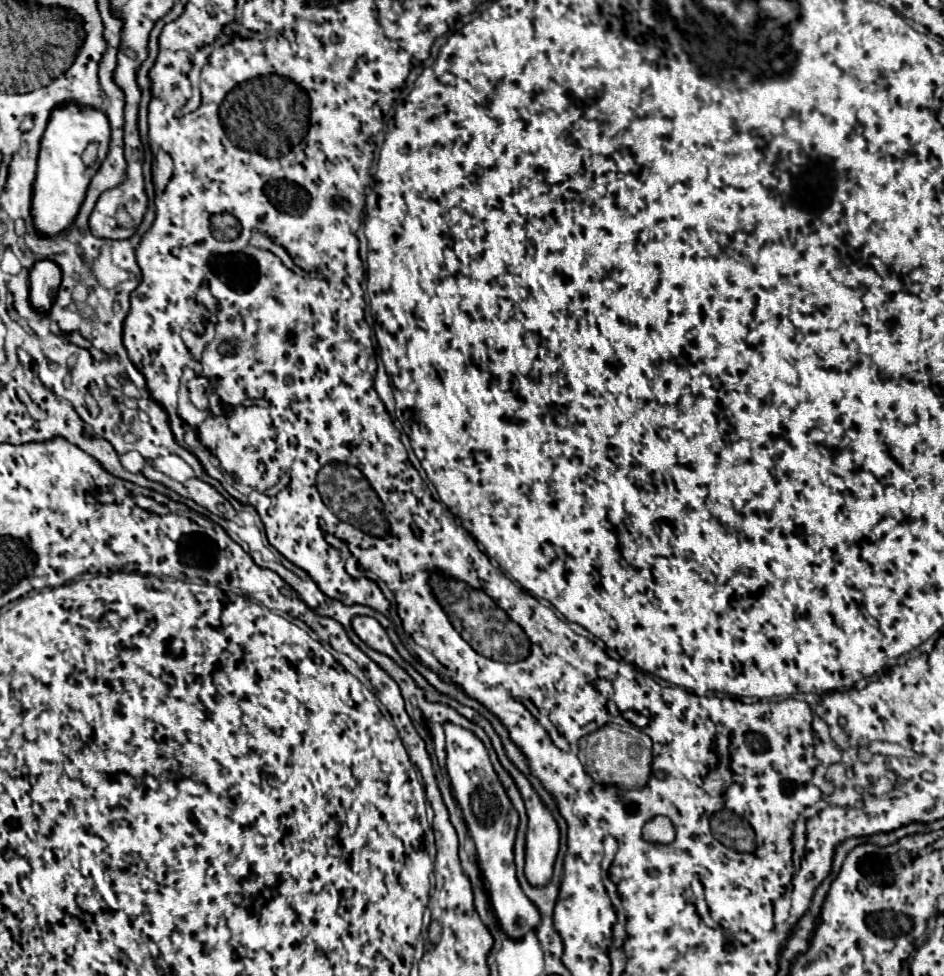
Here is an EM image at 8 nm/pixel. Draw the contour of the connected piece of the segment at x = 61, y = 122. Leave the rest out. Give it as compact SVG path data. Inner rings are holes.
M66 104L54 110L50 124L42 136L38 170L36 170L34 192L32 192L30 212L32 212L32 222L38 234L58 236L60 232L66 232L72 228L74 218L84 202L88 184L106 158L108 144L110 144L110 124L102 112L94 108L82 108L76 104ZM92 142L98 144L98 158L96 158L96 164L88 168L82 162L82 152Z

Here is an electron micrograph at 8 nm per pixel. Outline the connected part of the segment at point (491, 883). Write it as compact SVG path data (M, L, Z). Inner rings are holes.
M444 724L444 732L446 732L446 770L452 782L452 794L464 814L468 832L474 840L478 852L478 866L488 886L490 904L496 912L502 930L512 940L520 940L524 938L526 932L536 930L536 926L540 924L540 916L538 908L534 908L534 904L524 896L516 880L512 848L518 826L518 812L514 810L512 802L506 796L506 790L500 784L484 744L470 730L462 726Z

